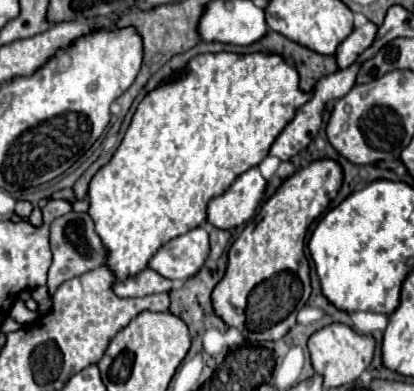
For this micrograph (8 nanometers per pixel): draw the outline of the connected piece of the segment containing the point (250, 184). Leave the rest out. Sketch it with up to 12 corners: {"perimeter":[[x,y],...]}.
{"perimeter":[[258,167],[244,171],[226,193],[208,203],[208,223],[244,225],[264,197]]}

